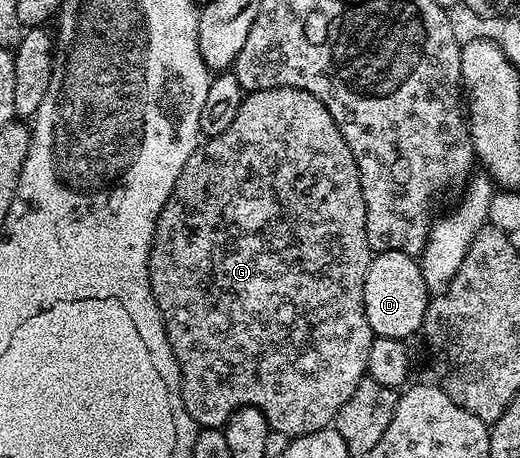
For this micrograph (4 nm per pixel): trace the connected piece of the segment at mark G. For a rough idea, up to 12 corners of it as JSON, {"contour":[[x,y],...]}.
{"contour":[[245,93],[156,221],[197,427],[329,429],[368,372],[358,164]]}

